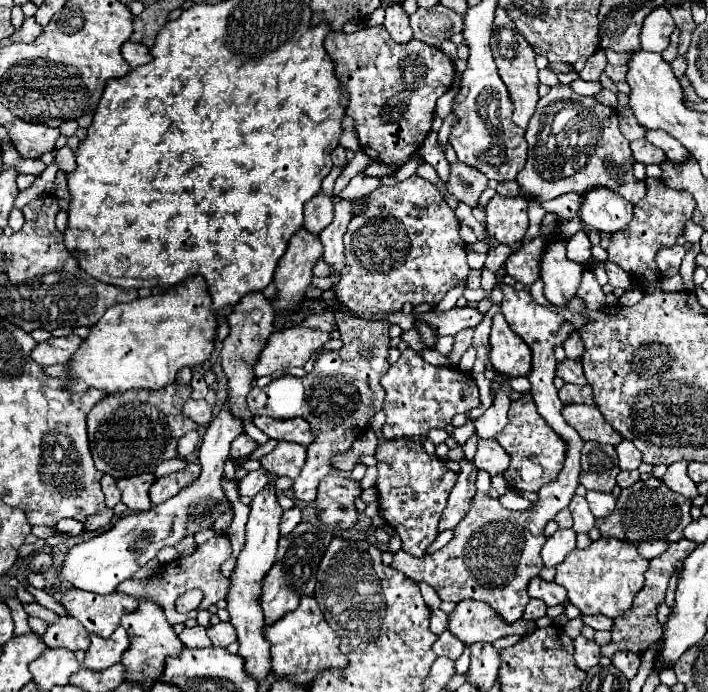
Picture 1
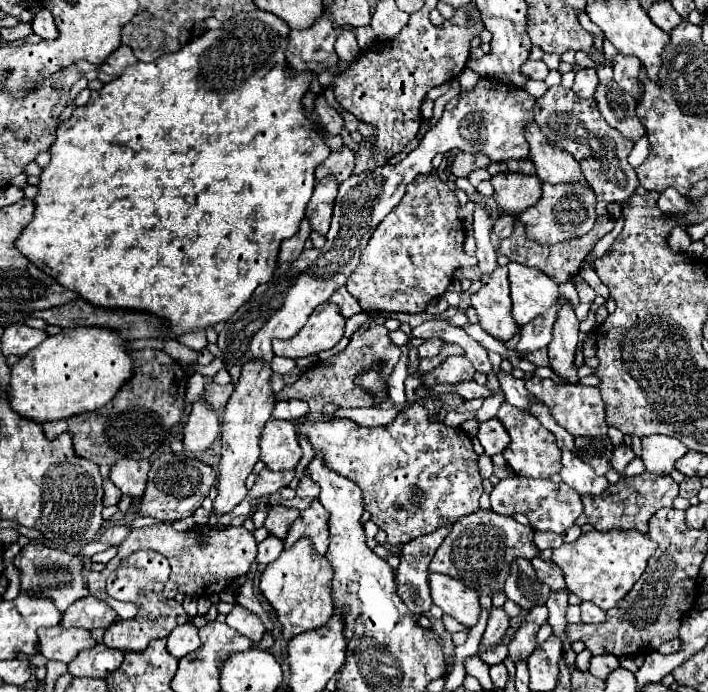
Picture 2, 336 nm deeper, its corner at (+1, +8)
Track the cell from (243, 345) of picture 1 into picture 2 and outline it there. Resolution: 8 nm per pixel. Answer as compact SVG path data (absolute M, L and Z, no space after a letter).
M305 217L301 221L301 225L299 225L299 231L291 239L283 241L281 251L279 251L279 263L291 263L291 261L295 261L301 255L303 245L309 239L309 233L311 233L311 225L309 225L309 221Z

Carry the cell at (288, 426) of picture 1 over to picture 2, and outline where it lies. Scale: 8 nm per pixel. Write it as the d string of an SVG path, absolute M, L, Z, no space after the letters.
M411 403L407 405L391 423L387 425L379 425L379 427L361 427L357 425L355 421L349 421L349 419L337 419L337 421L321 421L321 423L305 423L305 425L297 425L297 433L299 435L305 435L309 437L311 445L315 449L321 449L325 453L325 463L339 475L355 481L361 491L363 491L363 507L371 513L371 521L387 533L387 543L393 545L393 547L401 547L413 539L417 539L419 535L427 535L427 533L433 533L435 529L439 529L439 525L453 525L459 517L463 515L471 515L475 513L475 509L479 509L479 497L483 495L483 477L479 475L479 467L477 467L477 455L471 447L471 439L469 435L461 429L461 427L447 427L445 423L439 423L439 421L429 421L429 411L425 409L425 405L421 403Z

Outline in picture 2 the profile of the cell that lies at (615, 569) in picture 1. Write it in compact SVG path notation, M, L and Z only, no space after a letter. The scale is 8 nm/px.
M591 529L581 533L581 537L573 543L563 543L553 549L553 563L557 563L565 575L567 589L575 593L581 601L591 601L603 611L611 609L619 599L623 599L635 581L643 575L649 557L655 553L655 543L643 535L621 529L597 531Z

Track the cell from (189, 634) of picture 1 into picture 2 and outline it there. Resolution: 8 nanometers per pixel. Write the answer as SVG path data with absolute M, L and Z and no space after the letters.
M185 623L185 625L179 625L171 631L171 635L167 637L167 651L177 657L177 659L183 659L187 653L193 653L199 649L201 641L199 641L199 631L191 625L191 623Z

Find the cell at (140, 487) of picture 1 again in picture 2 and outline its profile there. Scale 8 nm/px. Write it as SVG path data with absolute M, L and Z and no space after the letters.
M119 461L111 467L109 479L121 489L121 493L131 497L141 497L145 491L149 473L149 461Z

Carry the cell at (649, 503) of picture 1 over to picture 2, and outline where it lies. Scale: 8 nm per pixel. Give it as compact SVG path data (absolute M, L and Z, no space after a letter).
M643 471L637 477L621 477L615 485L607 487L607 493L599 497L583 497L583 515L577 525L589 523L597 531L611 531L611 529L637 529L647 535L647 523L663 507L673 507L673 499L677 497L679 485L671 477L659 477L655 473Z

